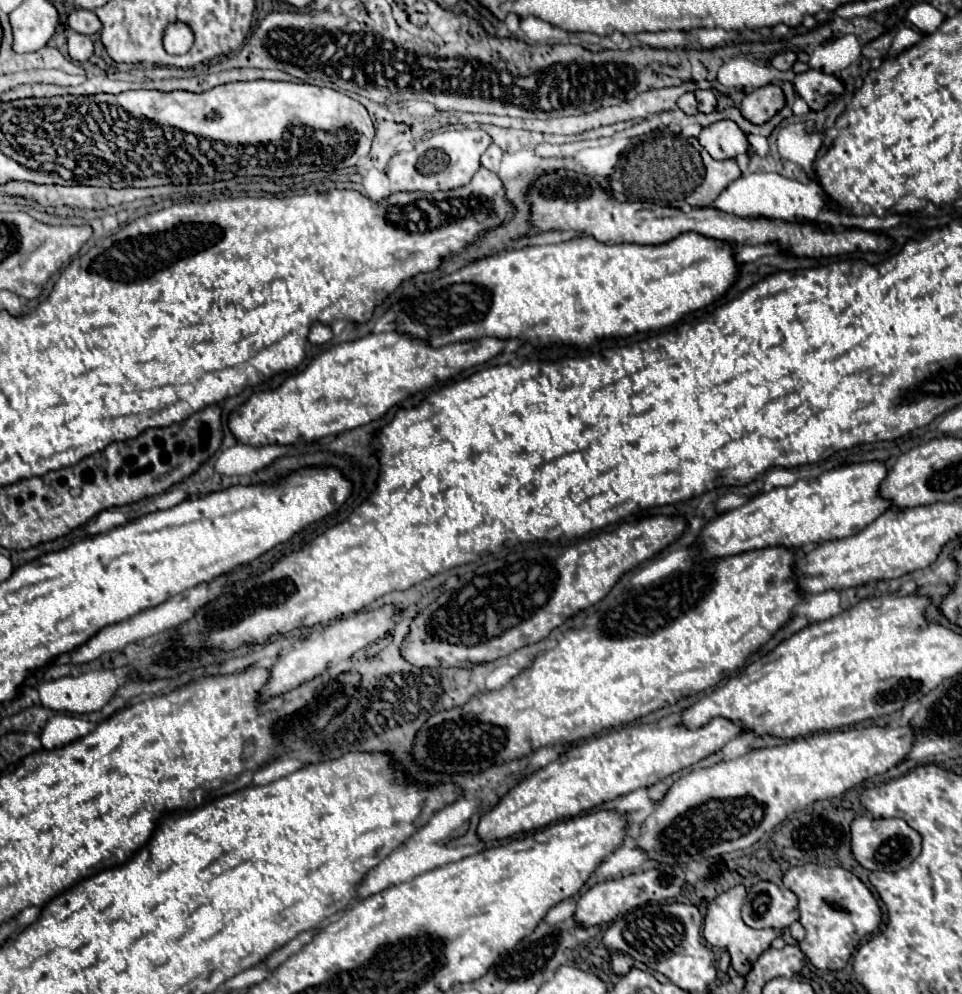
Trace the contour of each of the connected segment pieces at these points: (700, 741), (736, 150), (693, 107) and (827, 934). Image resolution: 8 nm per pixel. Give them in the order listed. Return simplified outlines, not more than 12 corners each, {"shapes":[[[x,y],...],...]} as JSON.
{"shapes":[[[636,725],[568,747],[482,815],[498,841],[650,787],[740,735]],[[734,121],[704,127],[698,141],[714,159],[748,153]],[[685,93],[678,101],[678,107],[694,115],[698,113],[694,93]],[[798,865],[800,949],[844,969],[882,923],[872,891],[844,867]]]}

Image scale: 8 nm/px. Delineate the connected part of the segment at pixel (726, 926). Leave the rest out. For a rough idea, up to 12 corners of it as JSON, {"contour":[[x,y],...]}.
{"contour":[[746,887],[720,893],[706,911],[704,937],[746,975],[782,931],[740,919]]}

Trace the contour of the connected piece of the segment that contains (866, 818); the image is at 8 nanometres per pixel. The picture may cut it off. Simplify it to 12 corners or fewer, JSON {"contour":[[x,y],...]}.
{"contour":[[860,815],[852,853],[870,871],[908,867],[922,837],[904,819]]}

